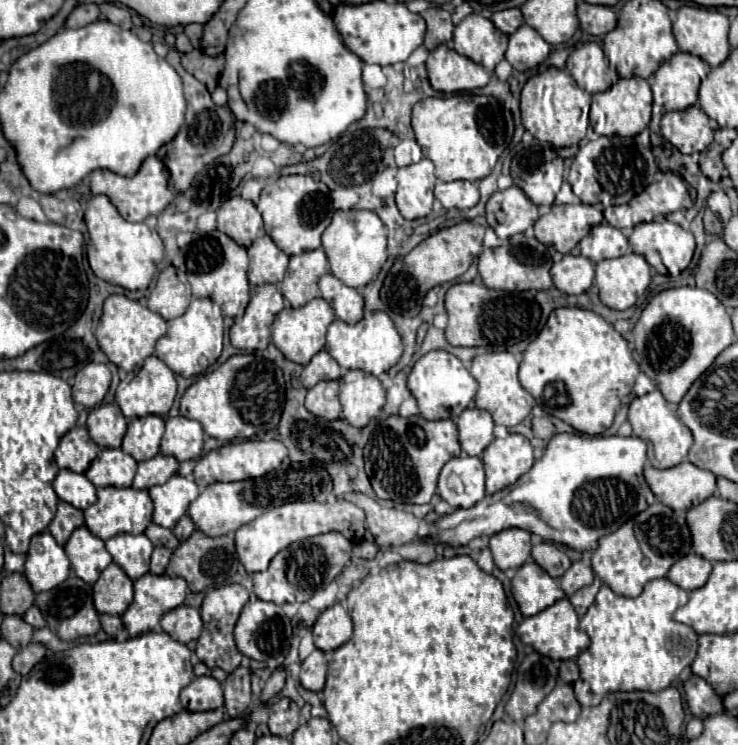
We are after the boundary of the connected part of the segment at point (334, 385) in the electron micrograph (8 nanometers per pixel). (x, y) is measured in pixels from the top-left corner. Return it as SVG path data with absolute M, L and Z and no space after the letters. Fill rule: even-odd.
M319 381L315 387L307 391L305 407L321 419L333 421L341 417L341 403L339 403L339 383L337 381Z

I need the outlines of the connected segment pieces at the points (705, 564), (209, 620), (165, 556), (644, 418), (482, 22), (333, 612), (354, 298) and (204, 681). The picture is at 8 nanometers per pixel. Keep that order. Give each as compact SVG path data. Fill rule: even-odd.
M689 553L669 569L667 579L671 583L683 587L685 591L693 591L693 589L699 589L707 583L711 569L713 569L711 561L707 561L695 553Z
M223 585L209 589L201 605L201 619L203 619L203 633L197 639L197 657L209 667L221 667L227 673L235 671L243 659L243 655L237 651L235 641L233 641L233 627L239 619L239 613L243 605L249 601L249 591L243 585Z
M155 547L153 549L153 555L151 555L151 573L155 573L155 575L163 575L165 573L165 567L167 567L167 563L169 563L169 559L171 559L171 549L167 549L167 547Z
M655 389L653 393L647 393L643 397L635 397L629 405L629 423L633 427L633 435L641 437L643 441L649 441L655 451L655 459L659 461L659 469L675 467L683 461L688 461L689 447L693 445L691 431L679 421L677 417L678 405L669 403L663 399L663 395Z
M467 15L453 29L453 49L459 55L469 57L471 61L483 65L487 71L493 71L495 65L503 59L509 37L501 33L491 19L481 15Z
M335 603L333 607L325 609L315 621L315 627L313 627L315 647L325 653L335 651L351 637L351 633L353 633L353 623L347 609Z
M331 273L319 279L319 289L321 289L321 297L327 299L327 303L331 303L335 315L341 321L353 325L363 319L363 297L357 293L357 289L347 287Z
M195 677L183 691L181 703L189 711L211 711L223 707L223 689L221 685L209 677Z

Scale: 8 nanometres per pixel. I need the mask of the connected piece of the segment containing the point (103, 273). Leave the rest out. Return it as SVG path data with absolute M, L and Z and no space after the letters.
M93 195L87 203L87 209L85 209L85 225L89 229L89 245L87 245L87 259L89 259L89 265L93 269L93 273L103 279L103 281L109 281L113 285L121 285L129 291L145 291L157 271L157 265L163 261L163 243L157 235L153 235L153 231L145 225L145 223L131 223L131 221L125 221L119 211L113 207L113 203L105 197L105 195Z

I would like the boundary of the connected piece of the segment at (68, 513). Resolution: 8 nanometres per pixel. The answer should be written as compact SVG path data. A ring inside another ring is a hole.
M59 503L57 505L57 513L55 513L55 517L53 517L53 521L49 523L49 533L55 537L55 541L59 543L59 545L65 545L67 543L67 539L69 539L69 535L77 529L77 527L81 527L85 523L85 519L83 519L83 511L79 511L79 509L75 509L75 507L71 507L69 503Z

